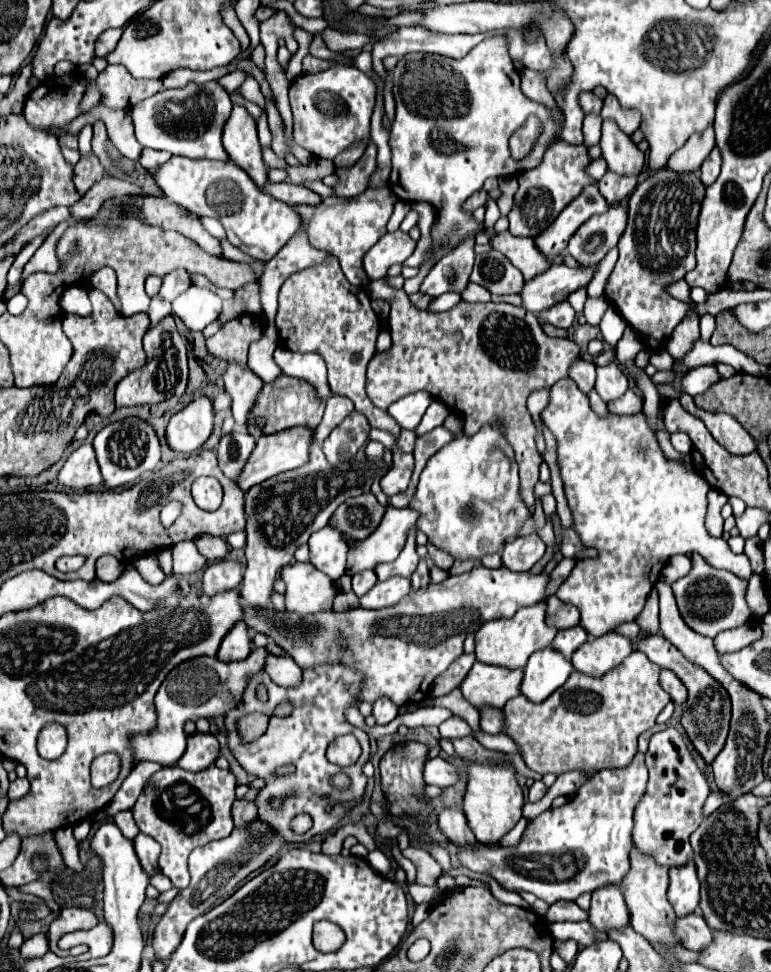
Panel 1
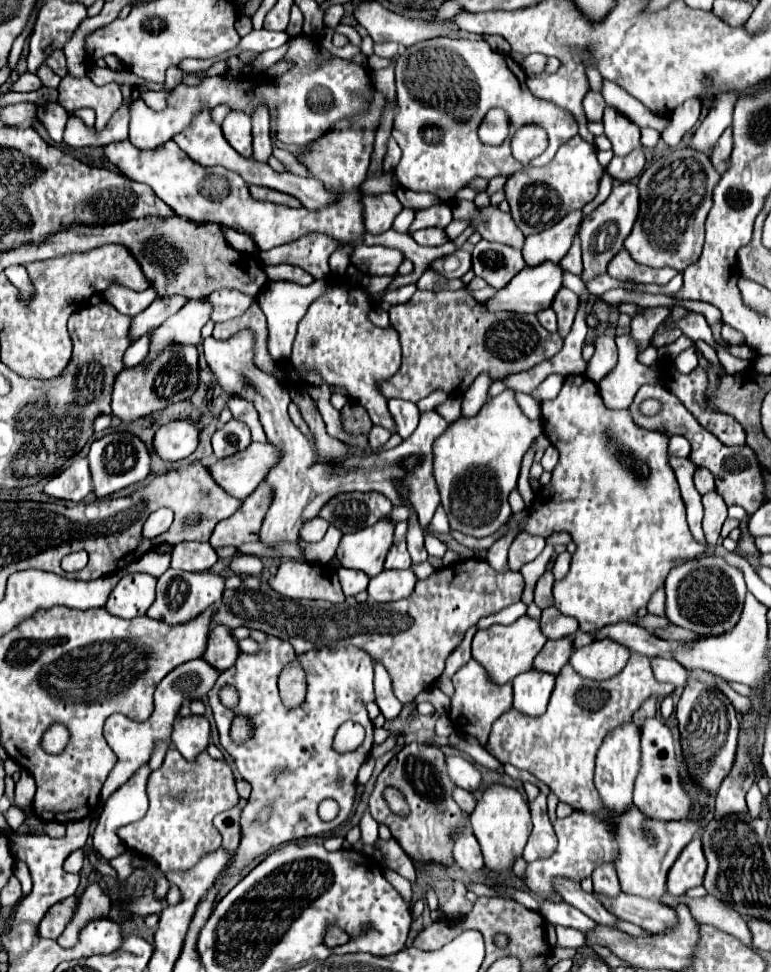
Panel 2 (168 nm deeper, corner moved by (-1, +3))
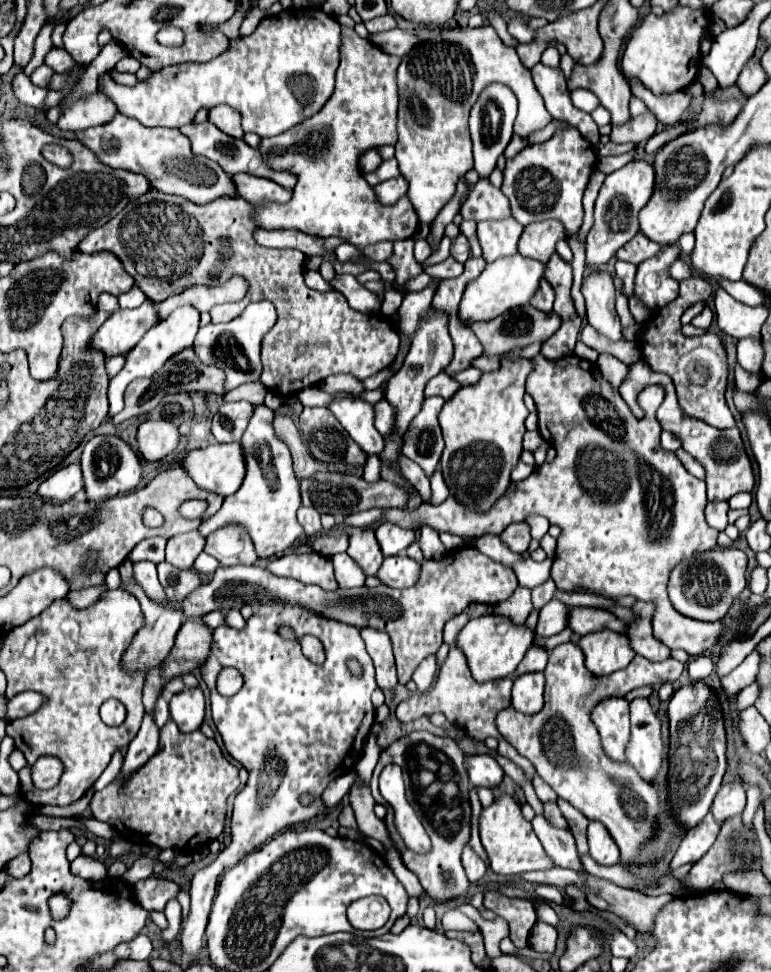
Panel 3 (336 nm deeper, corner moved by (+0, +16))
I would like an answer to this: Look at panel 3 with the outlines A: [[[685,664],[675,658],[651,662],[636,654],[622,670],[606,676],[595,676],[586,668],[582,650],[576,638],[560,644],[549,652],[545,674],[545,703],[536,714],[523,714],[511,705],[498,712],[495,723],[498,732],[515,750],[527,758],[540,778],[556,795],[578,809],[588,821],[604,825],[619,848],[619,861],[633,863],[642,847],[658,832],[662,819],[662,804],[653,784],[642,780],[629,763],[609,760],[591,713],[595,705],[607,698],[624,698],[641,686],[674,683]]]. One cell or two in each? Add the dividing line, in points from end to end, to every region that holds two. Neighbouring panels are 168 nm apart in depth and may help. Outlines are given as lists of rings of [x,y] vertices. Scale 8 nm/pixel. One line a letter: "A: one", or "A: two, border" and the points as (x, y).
A: one

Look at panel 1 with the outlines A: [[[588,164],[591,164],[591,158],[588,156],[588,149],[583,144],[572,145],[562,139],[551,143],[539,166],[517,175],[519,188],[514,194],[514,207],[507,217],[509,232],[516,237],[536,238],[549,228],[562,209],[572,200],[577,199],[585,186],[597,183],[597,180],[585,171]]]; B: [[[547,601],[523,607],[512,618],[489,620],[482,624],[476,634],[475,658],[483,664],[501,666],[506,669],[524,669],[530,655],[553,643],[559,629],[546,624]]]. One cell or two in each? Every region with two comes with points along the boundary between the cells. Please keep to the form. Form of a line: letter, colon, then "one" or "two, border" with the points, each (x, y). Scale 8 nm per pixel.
A: one
B: one

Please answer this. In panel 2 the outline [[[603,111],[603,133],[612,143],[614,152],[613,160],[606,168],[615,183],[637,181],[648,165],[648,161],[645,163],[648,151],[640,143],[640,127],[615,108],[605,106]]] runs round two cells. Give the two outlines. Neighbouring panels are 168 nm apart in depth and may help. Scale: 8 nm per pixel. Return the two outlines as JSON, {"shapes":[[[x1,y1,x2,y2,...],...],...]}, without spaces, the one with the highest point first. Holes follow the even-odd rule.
{"shapes":[[[605,106,603,111,603,133,612,143,614,156,627,155,641,146,640,127,615,108]],[[639,146,639,148,634,149,632,153,627,155,613,156,613,160,609,162,606,168,613,177,614,182,637,181,637,178,648,165,648,161,645,163,645,153,648,154,647,149]]]}

